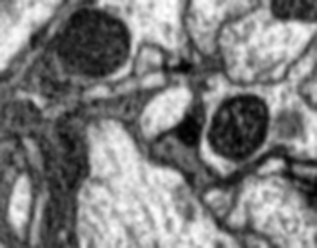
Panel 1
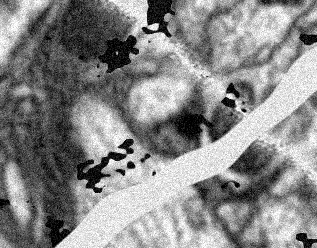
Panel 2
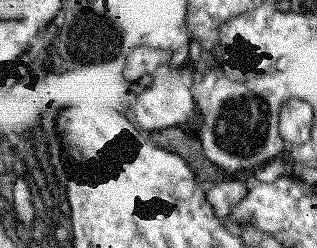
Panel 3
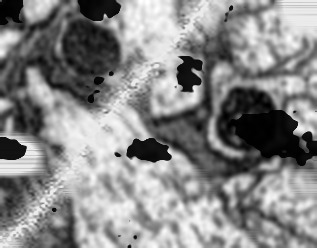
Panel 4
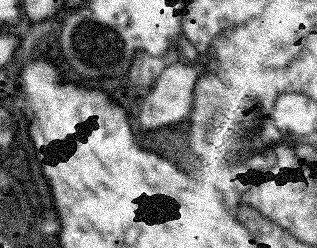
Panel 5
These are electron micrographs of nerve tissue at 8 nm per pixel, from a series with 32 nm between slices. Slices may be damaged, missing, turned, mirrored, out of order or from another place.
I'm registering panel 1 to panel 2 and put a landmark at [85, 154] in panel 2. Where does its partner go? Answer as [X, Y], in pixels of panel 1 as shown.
[88, 163]

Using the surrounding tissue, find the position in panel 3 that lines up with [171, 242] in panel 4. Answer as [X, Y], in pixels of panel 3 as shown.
[158, 244]

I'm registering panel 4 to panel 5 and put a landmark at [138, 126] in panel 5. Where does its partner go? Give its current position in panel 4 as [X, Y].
[149, 111]

